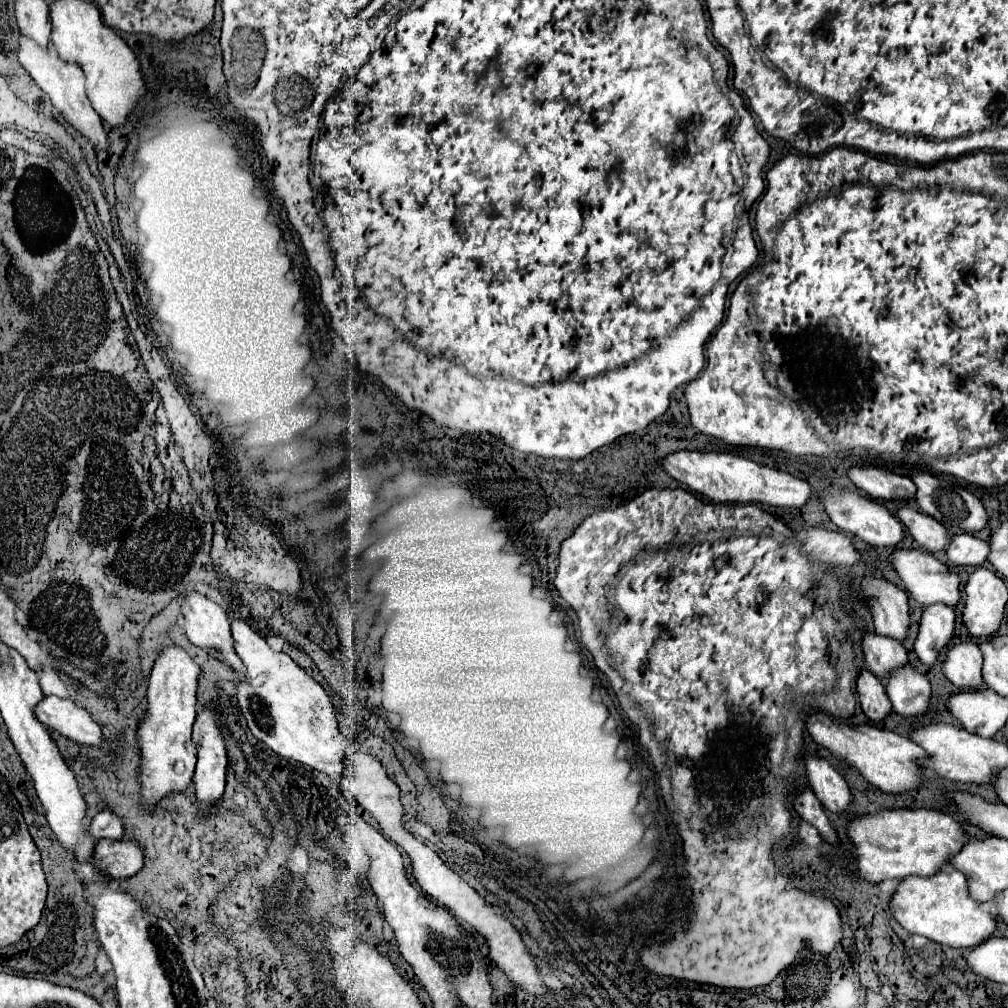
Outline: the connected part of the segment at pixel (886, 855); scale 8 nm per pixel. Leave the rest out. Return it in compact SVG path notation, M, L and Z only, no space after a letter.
M885 810L871 816L861 816L849 822L847 834L855 844L855 866L859 878L867 882L883 882L887 878L907 878L907 876L933 876L949 858L961 852L967 842L961 822L939 810Z

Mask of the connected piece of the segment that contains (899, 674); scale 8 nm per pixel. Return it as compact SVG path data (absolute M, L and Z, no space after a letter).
M913 666L895 670L887 680L887 696L893 704L893 712L903 718L915 718L927 712L931 702L931 684L927 676Z

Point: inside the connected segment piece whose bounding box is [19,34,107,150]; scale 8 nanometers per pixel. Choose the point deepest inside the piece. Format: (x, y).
(64, 82)

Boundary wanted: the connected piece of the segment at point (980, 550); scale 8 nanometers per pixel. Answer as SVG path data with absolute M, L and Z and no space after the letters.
M971 534L953 536L951 544L947 546L949 560L957 566L981 566L987 560L989 552L989 542L979 540Z

